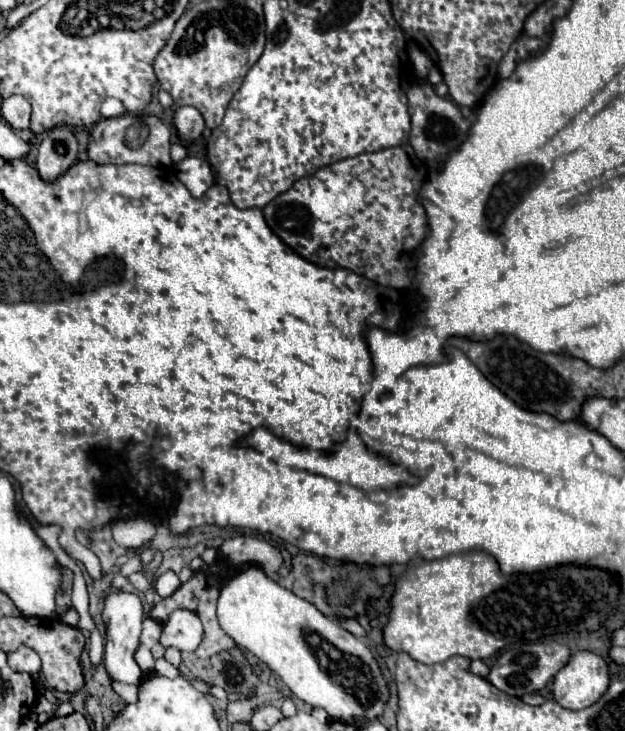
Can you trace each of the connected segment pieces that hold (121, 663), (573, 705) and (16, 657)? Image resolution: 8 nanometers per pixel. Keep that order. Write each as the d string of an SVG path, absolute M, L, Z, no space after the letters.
M111 592L105 598L103 622L105 622L105 630L107 630L107 644L105 644L105 658L103 658L107 674L119 682L139 684L143 672L133 658L135 648L139 646L139 634L141 634L141 622L143 622L143 604L141 604L139 596L131 594L131 592L123 592L123 620L119 620L119 592Z
M579 650L555 674L551 682L551 692L555 702L559 702L563 708L581 710L595 704L595 700L603 696L607 686L607 662L593 652Z
M19 646L17 650L7 654L9 666L15 668L17 672L29 672L29 674L37 674L41 670L41 660L37 656L37 652L29 646Z

